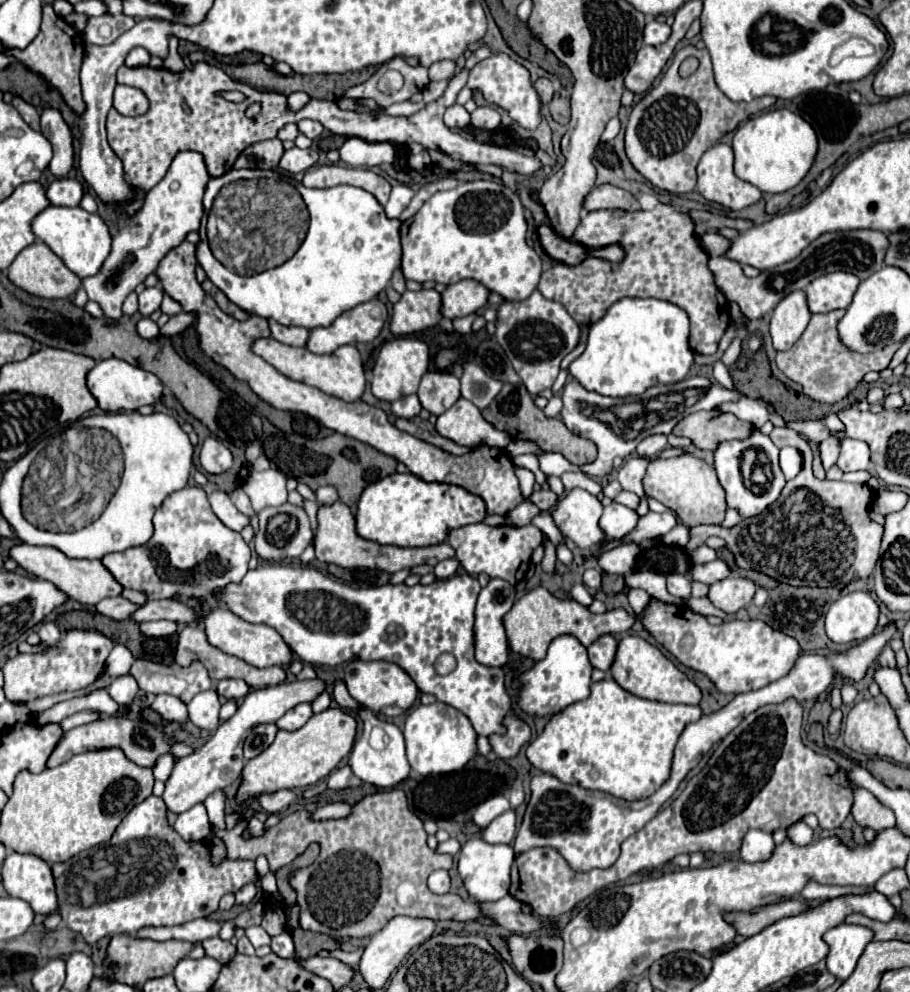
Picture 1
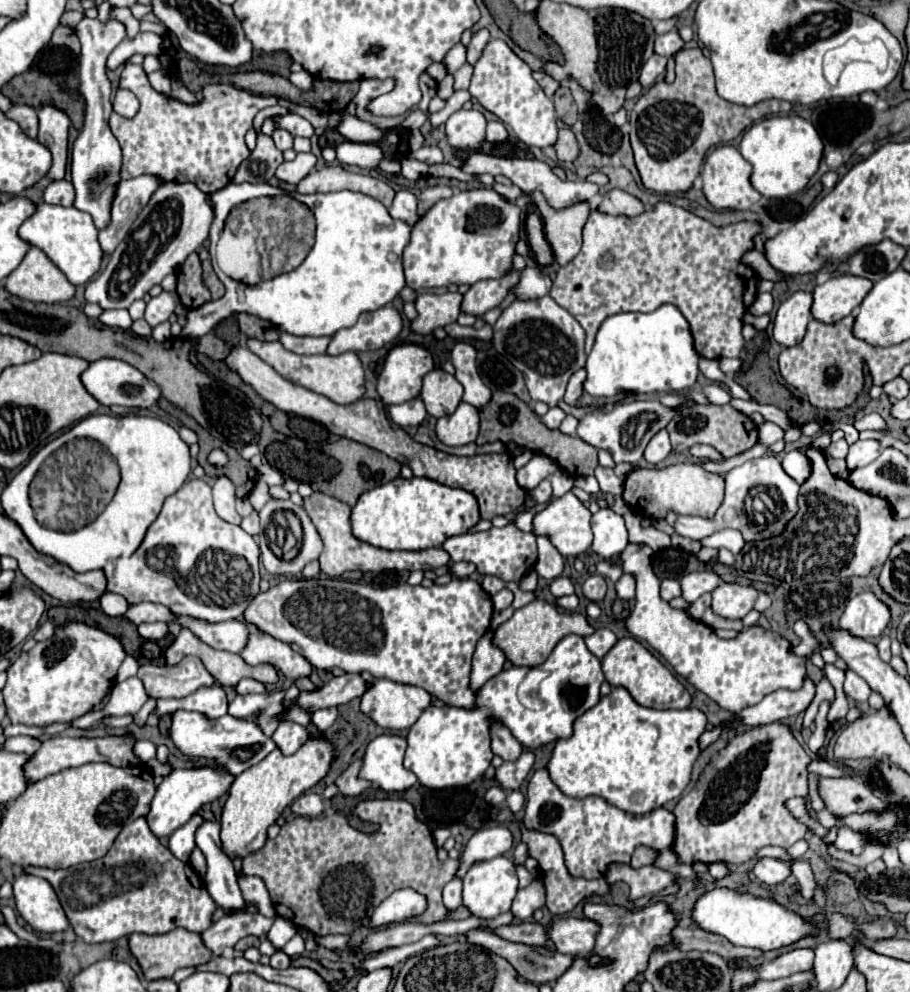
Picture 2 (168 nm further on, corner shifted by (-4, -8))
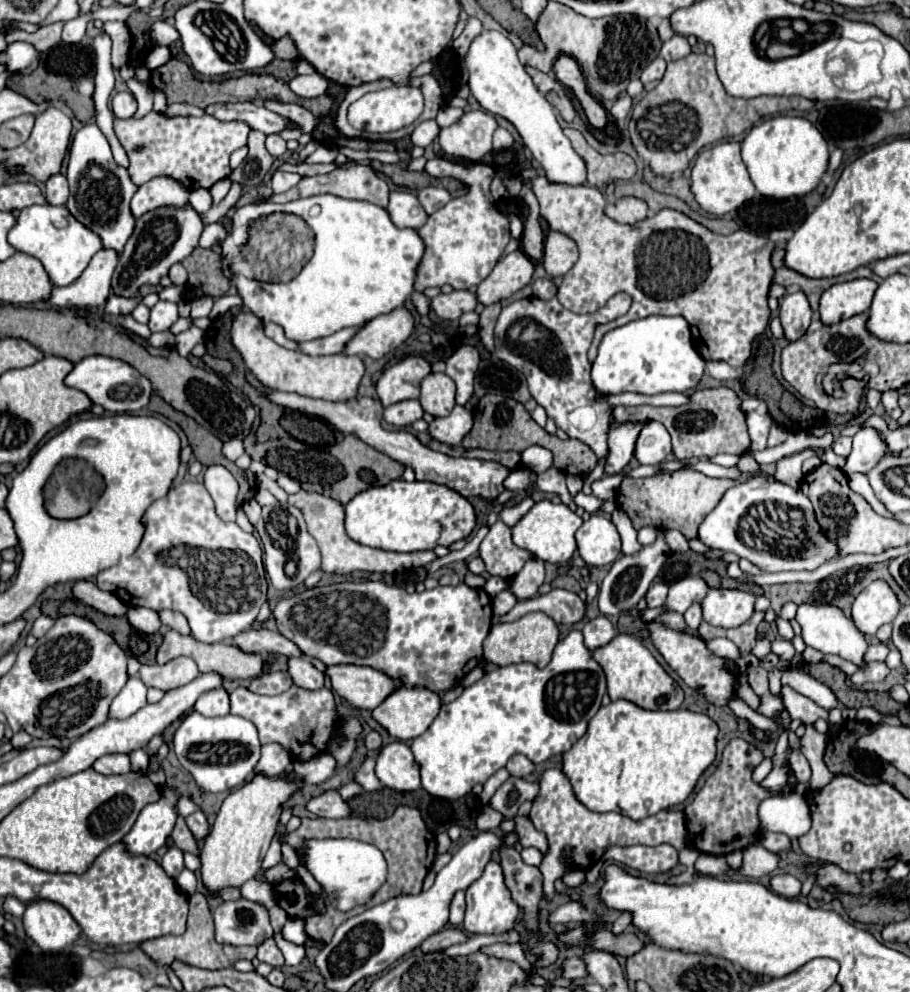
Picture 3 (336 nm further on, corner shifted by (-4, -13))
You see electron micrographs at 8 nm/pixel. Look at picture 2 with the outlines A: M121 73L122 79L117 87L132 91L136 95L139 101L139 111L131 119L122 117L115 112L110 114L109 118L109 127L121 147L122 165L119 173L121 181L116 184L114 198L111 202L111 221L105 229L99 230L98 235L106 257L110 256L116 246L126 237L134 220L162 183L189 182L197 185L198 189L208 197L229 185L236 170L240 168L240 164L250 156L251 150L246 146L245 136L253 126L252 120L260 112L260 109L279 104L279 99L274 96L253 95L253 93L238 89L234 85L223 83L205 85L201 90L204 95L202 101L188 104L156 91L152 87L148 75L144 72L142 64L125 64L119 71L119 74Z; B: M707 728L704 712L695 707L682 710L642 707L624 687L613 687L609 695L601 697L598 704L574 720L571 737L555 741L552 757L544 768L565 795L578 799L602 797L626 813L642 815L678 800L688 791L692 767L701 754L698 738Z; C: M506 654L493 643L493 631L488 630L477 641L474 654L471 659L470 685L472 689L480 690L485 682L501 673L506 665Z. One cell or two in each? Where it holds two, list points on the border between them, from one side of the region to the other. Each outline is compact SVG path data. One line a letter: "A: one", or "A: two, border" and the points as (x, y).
A: two, border (121, 180), (136, 177), (140, 174), (151, 174), (163, 182)
B: one
C: one

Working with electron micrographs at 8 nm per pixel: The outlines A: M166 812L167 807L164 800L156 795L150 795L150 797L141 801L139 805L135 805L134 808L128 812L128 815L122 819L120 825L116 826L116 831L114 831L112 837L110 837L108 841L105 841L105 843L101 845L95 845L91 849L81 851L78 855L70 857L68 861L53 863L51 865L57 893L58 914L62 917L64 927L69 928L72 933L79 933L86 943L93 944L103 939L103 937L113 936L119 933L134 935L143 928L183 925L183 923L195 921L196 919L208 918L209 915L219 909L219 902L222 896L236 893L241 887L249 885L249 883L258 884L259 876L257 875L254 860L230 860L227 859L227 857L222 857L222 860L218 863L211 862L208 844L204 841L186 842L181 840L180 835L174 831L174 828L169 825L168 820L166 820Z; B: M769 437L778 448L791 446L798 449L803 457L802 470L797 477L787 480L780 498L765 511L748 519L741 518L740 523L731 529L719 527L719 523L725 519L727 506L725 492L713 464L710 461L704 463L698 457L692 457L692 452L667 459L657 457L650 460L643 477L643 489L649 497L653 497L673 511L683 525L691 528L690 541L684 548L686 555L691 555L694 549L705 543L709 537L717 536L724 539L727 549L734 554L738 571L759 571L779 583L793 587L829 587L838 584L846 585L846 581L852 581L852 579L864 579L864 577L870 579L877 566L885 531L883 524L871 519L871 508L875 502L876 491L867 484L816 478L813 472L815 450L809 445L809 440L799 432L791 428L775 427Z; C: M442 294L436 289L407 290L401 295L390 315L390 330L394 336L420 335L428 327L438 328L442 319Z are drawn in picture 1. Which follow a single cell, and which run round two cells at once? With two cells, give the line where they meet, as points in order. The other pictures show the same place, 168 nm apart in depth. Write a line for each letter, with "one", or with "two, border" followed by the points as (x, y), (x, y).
A: one
B: two, border (718, 524), (699, 524), (690, 527)
C: one

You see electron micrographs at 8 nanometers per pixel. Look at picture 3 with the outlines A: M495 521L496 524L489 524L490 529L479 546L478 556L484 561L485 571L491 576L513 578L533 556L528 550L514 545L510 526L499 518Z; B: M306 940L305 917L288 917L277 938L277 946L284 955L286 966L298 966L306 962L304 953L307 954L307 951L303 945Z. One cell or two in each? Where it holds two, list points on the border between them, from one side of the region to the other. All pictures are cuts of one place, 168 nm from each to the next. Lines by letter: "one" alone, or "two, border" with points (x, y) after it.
A: one
B: two, border (279, 937), (291, 943), (303, 945)

